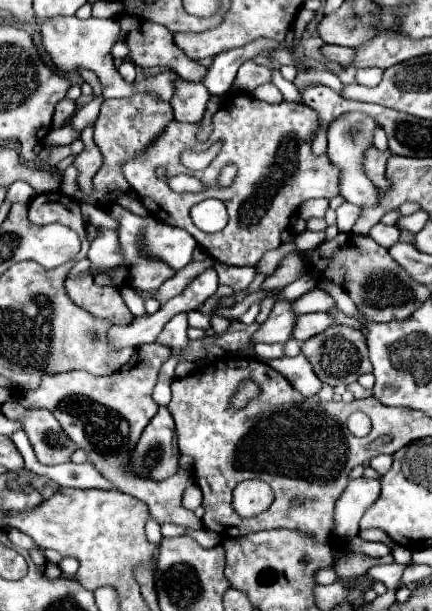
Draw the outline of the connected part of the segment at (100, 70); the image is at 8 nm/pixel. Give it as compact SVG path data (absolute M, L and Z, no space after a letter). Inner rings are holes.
M56 16L50 20L44 20L40 24L40 36L42 36L42 48L44 52L50 56L52 64L68 74L80 68L92 70L98 74L100 84L102 84L102 92L108 98L130 98L134 94L152 94L154 98L168 102L174 94L176 88L176 80L180 80L180 76L172 70L148 76L146 82L126 82L122 80L122 76L118 74L114 60L110 56L110 48L112 44L116 44L118 38L118 24L114 24L114 20L98 20L98 18L88 18L88 20L80 20L76 16Z

